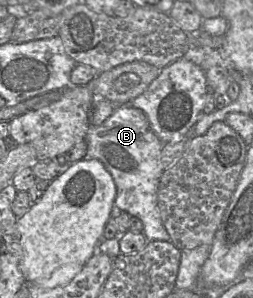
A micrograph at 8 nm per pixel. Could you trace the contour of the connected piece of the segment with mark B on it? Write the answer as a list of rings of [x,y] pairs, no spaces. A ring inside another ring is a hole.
[[[120,105],[100,125],[91,126],[86,133],[87,153],[84,159],[100,161],[116,185],[114,206],[138,217],[148,241],[171,241],[158,207],[158,186],[163,173],[161,150],[164,143],[153,132],[146,114],[131,105]]]

